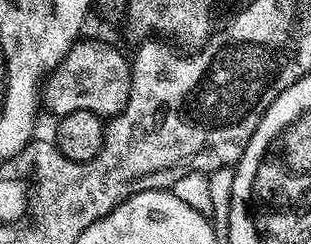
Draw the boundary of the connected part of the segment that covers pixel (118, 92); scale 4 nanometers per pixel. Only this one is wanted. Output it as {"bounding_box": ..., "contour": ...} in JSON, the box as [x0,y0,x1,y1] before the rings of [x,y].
{"bounding_box":[41,39,131,118],"contour":[[[80,39],[65,54],[62,62],[47,77],[41,100],[55,118],[73,114],[73,110],[89,110],[104,118],[118,116],[125,110],[131,93],[131,60],[123,57],[102,39]]]}

